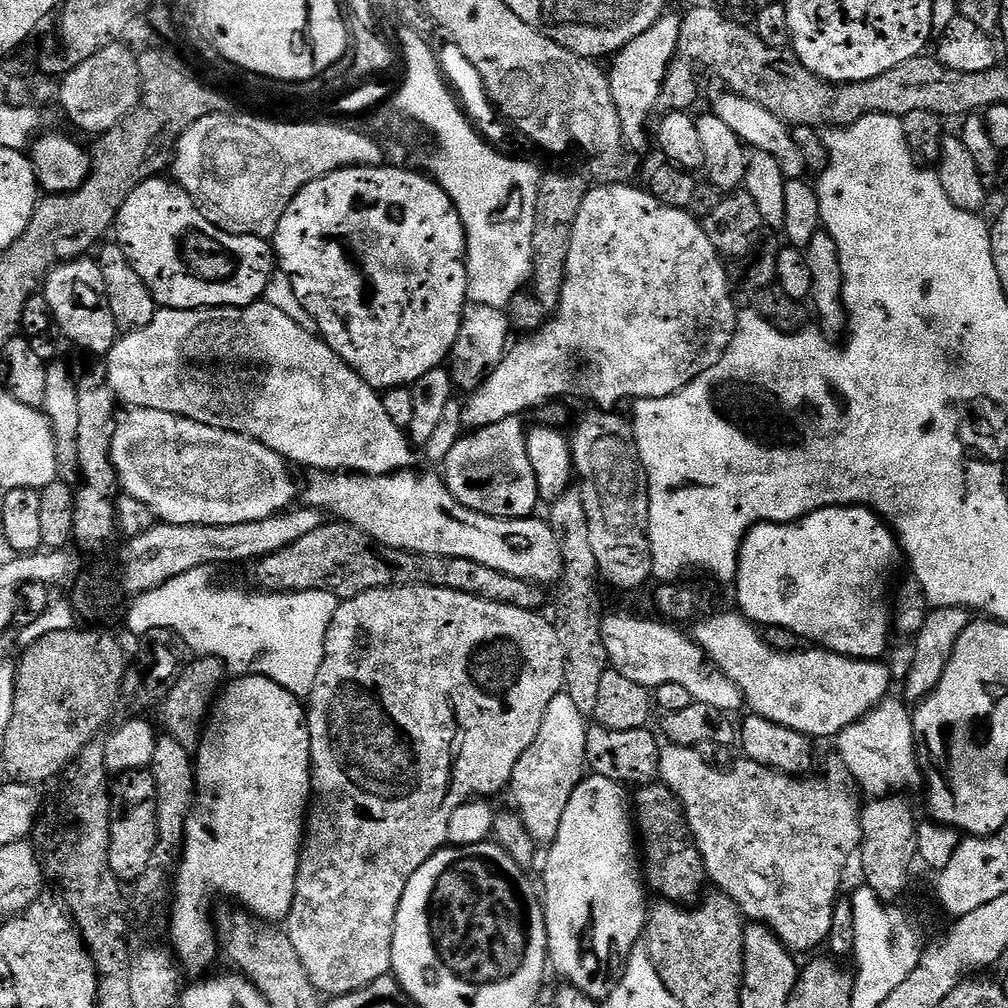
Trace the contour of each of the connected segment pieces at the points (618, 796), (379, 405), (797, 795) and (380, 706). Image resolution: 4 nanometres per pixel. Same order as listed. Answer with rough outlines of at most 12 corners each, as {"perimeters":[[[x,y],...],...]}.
{"perimeters":[[[625,787],[571,794],[544,866],[549,965],[602,1002],[648,901]],[[266,302],[160,308],[117,339],[121,405],[391,476],[405,429]],[[661,747],[707,879],[789,952],[862,840],[848,769]],[[340,600],[286,931],[325,997],[564,692],[539,611]]]}

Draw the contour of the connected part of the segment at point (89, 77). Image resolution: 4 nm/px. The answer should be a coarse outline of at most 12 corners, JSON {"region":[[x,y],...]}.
{"region":[[117,42],[59,81],[74,127],[103,134],[139,104],[138,56]]}

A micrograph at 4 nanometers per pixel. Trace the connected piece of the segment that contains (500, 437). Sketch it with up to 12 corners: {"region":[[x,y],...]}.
{"region":[[521,417],[461,435],[442,479],[503,520],[540,495]]}

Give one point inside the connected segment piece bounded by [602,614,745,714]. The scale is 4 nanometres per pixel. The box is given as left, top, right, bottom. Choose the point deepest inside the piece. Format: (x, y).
(650, 652)

